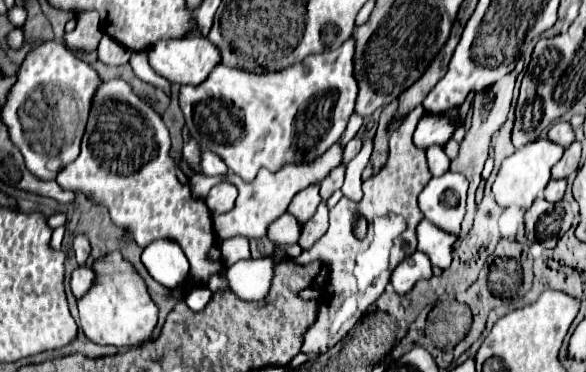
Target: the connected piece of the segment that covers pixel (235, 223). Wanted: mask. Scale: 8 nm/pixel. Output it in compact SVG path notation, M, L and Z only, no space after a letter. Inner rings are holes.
M334 145L322 157L318 157L314 163L284 165L276 173L264 169L250 183L246 183L242 179L236 179L236 185L240 189L240 195L236 199L234 209L228 211L228 213L222 213L222 215L216 215L214 217L214 233L220 239L220 243L216 245L216 249L220 251L222 241L226 241L230 237L236 237L236 235L244 235L246 239L260 239L260 237L264 237L268 225L288 209L288 203L292 201L292 197L298 191L302 191L304 187L308 187L310 183L322 181L336 165L340 165L340 161L342 161L342 149L340 149L340 145Z

